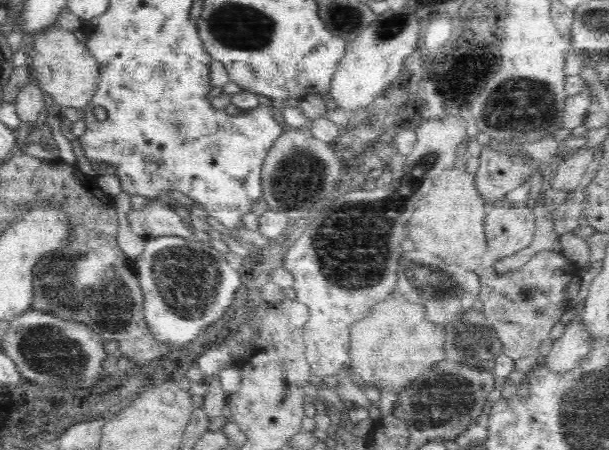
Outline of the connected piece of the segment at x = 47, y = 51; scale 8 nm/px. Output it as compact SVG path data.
M51 27L44 33L37 35L32 40L32 44L33 47L31 49L32 52L29 64L31 70L35 74L35 79L41 91L49 93L53 101L57 102L60 106L83 109L90 104L100 83L100 70L99 63L88 50L86 42L79 41L73 32L67 29L62 27Z

